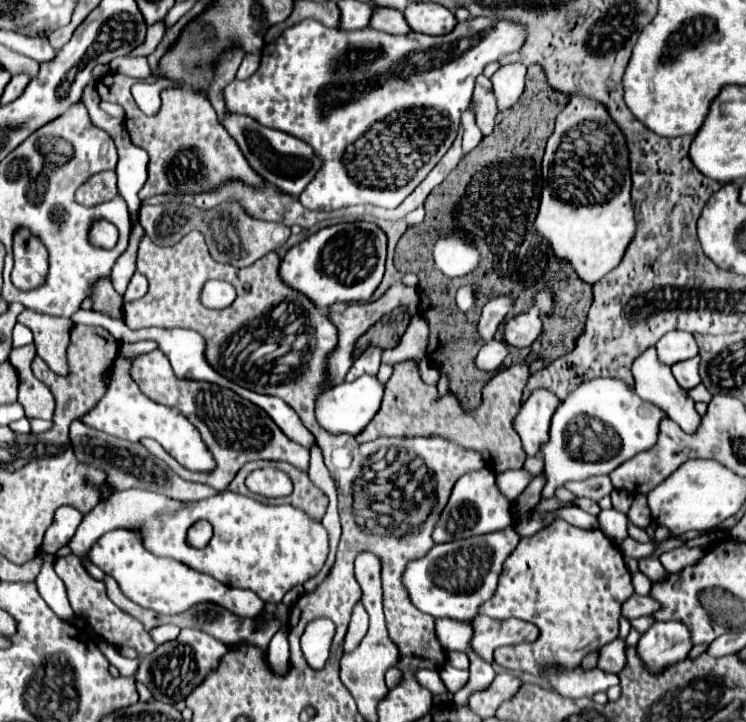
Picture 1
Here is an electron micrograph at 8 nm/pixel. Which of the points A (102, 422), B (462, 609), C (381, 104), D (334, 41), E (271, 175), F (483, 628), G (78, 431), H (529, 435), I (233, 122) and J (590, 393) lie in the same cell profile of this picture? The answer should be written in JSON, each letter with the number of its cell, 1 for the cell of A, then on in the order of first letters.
{"A":1,"B":2,"C":3,"D":3,"E":4,"F":5,"G":6,"H":7,"I":4,"J":8}

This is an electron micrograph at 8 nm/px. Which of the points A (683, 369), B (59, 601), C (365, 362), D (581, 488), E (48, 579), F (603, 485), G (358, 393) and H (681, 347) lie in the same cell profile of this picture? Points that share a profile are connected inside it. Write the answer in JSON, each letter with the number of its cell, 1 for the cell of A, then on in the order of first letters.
{"A":1,"B":2,"C":3,"D":4,"E":2,"F":4,"G":5,"H":6}

